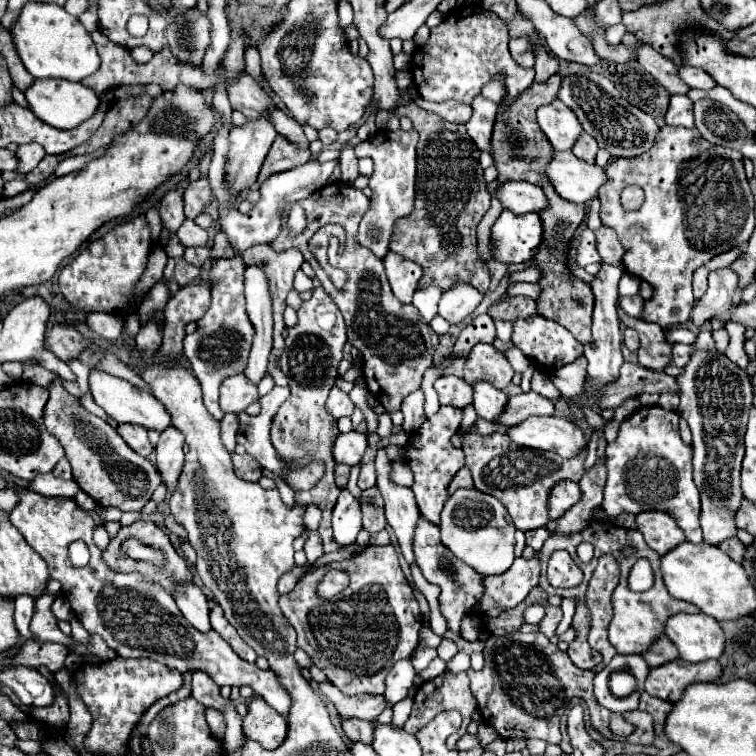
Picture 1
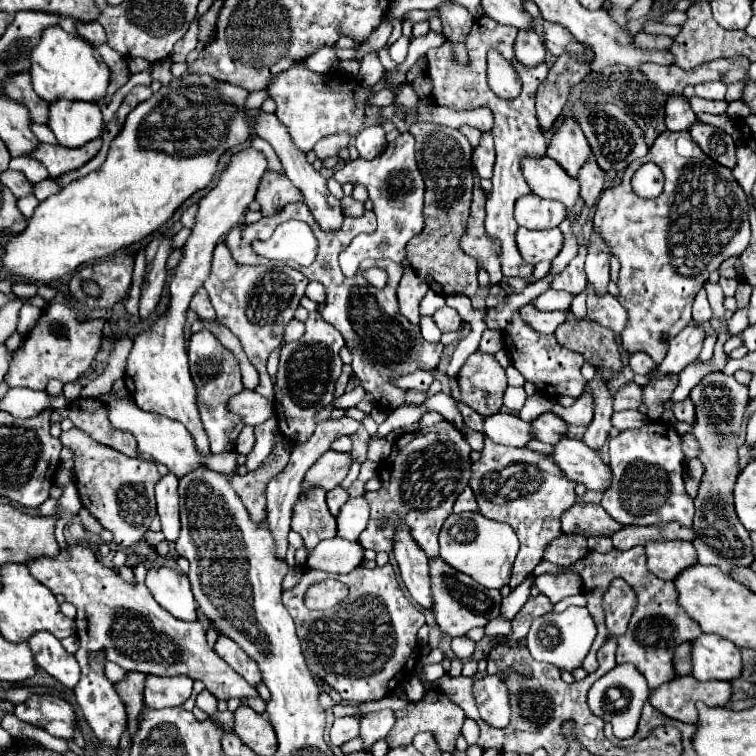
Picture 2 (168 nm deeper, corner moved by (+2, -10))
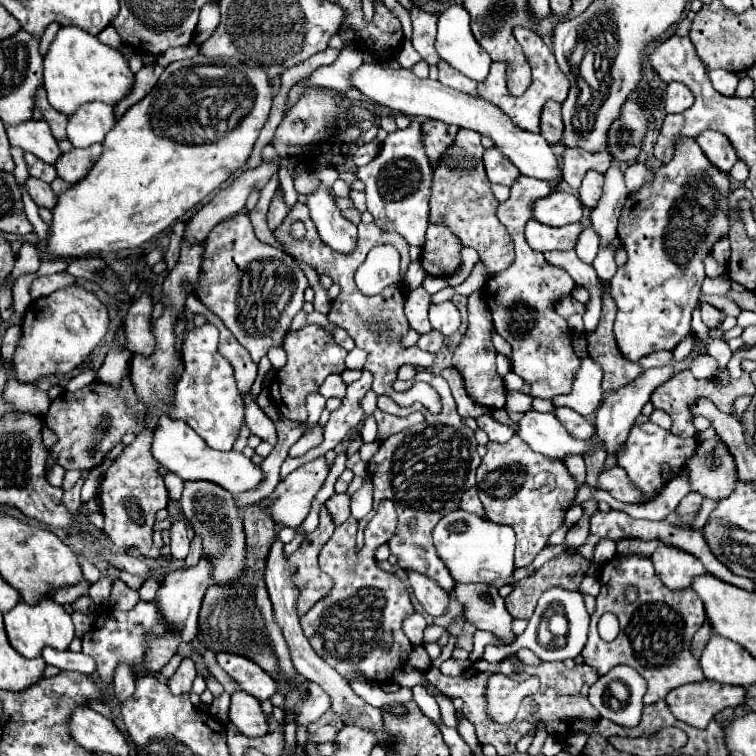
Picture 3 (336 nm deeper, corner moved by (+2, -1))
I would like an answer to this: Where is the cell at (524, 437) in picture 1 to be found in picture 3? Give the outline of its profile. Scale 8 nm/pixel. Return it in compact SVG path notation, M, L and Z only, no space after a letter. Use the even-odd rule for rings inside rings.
M619 465L601 469L601 473L597 475L597 487L609 491L615 499L623 503L641 503L639 489L629 481L625 469L621 469Z

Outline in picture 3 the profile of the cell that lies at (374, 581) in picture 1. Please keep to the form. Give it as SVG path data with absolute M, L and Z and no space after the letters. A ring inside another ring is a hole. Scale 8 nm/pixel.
M389 499L379 503L375 517L367 523L365 529L365 545L355 551L355 533L357 521L349 517L345 523L335 527L333 537L325 543L319 555L319 567L323 573L331 575L335 585L327 597L315 603L305 615L301 615L301 629L315 653L331 665L337 673L341 673L347 681L379 681L387 683L393 679L395 669L403 667L413 651L411 641L403 633L403 619L415 613L411 605L409 593L401 579L393 573L387 573L375 565L375 549L381 543L387 543L397 525L395 505ZM383 635L393 635L393 645L389 651L381 647ZM355 671L361 675L357 677Z

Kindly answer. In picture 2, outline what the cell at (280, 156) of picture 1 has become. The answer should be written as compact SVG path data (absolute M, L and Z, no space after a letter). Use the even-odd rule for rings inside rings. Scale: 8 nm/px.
M267 170L257 190L257 202L261 204L263 216L275 216L287 204L303 202L303 194L289 182L287 176Z

